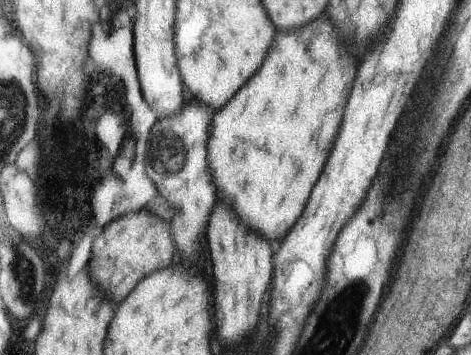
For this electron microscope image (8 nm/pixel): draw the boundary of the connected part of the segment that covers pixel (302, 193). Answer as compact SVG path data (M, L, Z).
M317 19L317 23L309 23L309 27L289 35L279 31L277 43L273 43L273 51L269 51L269 59L264 63L265 67L215 112L209 130L208 155L216 195L229 203L241 223L271 243L291 229L307 205L309 193L317 183L337 137L343 107L353 87L355 65L345 55L345 49L337 41L333 25L327 19Z

